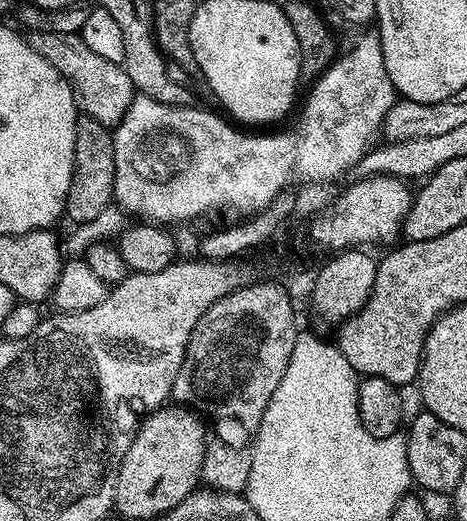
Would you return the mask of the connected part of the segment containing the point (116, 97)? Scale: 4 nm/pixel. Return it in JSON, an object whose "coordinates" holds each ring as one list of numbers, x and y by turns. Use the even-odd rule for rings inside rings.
{"coordinates":[[34,30,31,41,35,52,46,58,69,82,78,111,99,120,99,124,110,128,116,127,135,97,133,84,122,63,103,60,103,56,91,52,91,48,83,44,80,33,60,34]]}

